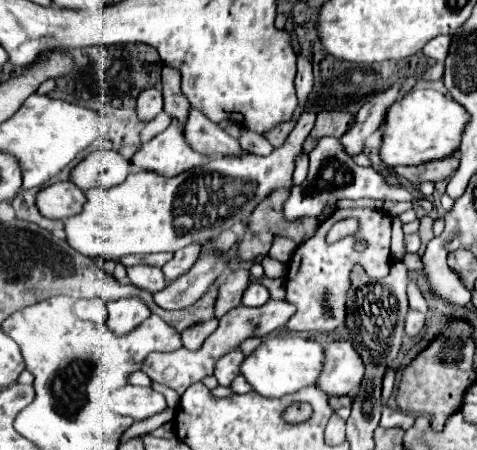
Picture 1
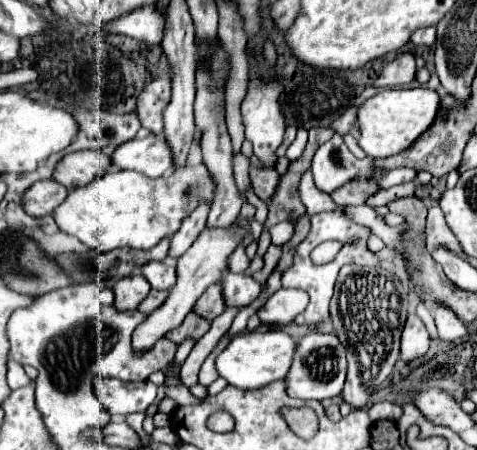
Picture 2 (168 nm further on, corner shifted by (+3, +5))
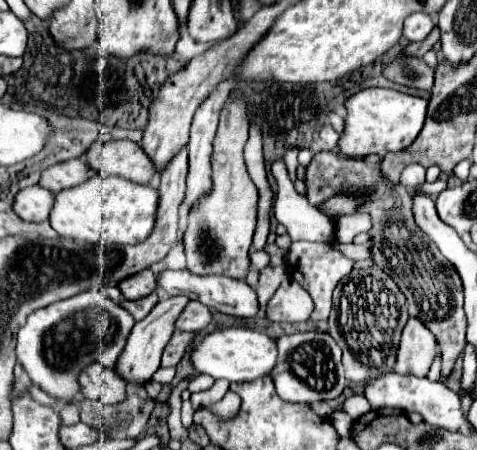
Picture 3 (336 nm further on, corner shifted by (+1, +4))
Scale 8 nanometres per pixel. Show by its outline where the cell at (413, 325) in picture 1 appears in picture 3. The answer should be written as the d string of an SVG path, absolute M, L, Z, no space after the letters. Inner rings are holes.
M409 318L399 342L395 372L425 378L435 356L437 356L437 342L431 330L423 326L421 320Z

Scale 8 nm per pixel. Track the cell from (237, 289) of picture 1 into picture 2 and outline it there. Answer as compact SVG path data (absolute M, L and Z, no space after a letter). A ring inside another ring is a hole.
M221 281L213 283L213 285L199 297L199 301L195 303L195 307L193 307L195 313L203 315L203 317L209 319L209 321L213 321L217 315L221 315L221 313L227 309L221 289L223 289L223 287L221 287Z

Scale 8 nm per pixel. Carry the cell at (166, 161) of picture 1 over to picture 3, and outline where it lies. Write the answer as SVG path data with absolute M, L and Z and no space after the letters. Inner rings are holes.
M111 140L95 142L87 150L87 164L107 176L123 176L137 184L149 184L155 176L155 166L137 142Z

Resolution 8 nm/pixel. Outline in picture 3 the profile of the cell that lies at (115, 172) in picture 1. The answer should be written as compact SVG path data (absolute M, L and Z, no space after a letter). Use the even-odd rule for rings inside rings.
M75 158L75 160L63 162L63 164L45 168L45 172L41 174L39 186L47 188L51 192L59 192L59 190L85 182L87 176L89 176L89 164L83 158Z

